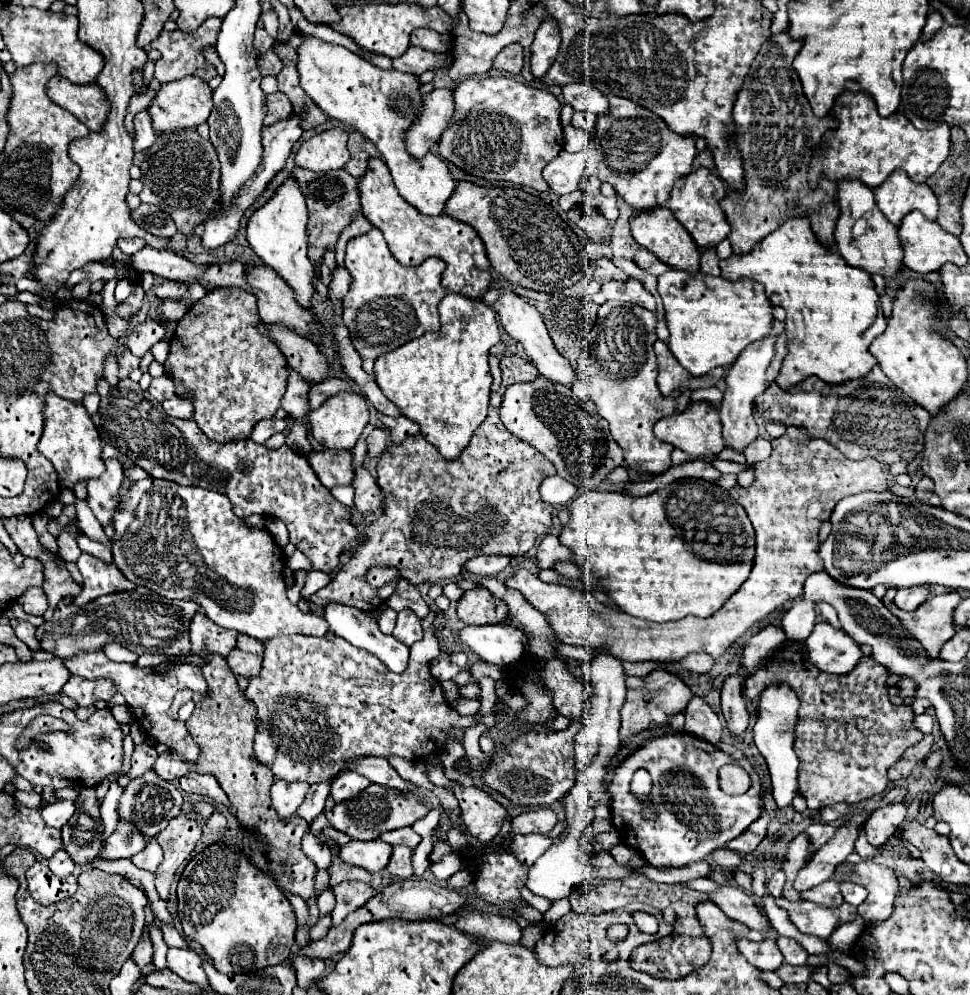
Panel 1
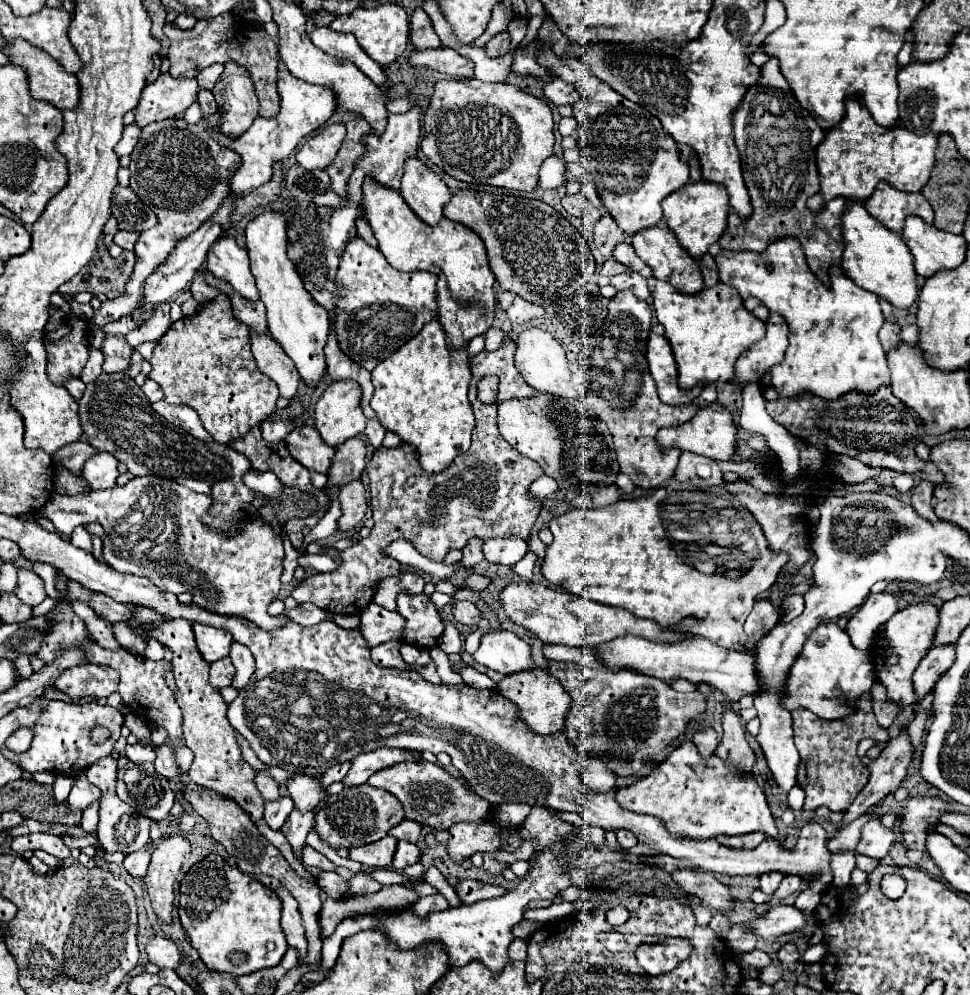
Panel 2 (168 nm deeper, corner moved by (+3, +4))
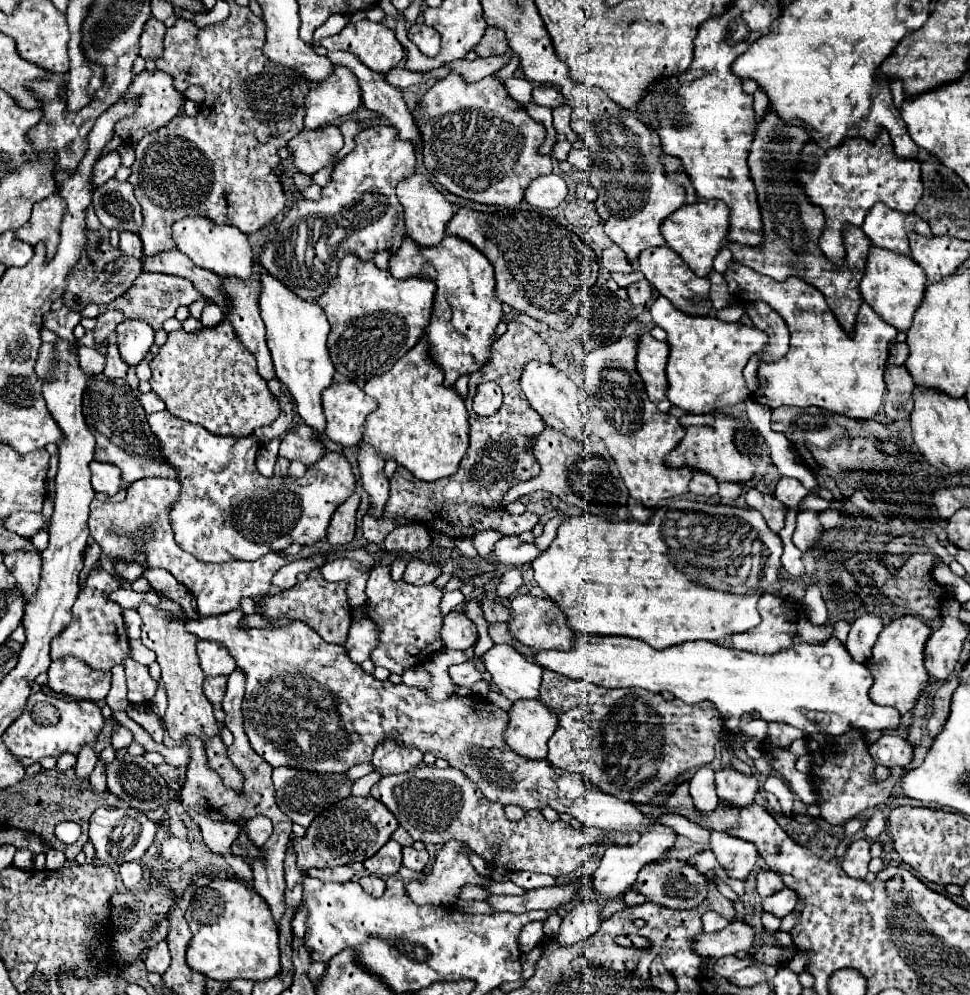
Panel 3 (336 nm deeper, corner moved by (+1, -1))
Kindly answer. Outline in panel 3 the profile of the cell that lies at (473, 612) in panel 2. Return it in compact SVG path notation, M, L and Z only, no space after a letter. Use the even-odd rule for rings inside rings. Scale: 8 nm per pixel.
M451 611L443 621L439 637L445 649L467 651L477 641L477 627L467 615Z

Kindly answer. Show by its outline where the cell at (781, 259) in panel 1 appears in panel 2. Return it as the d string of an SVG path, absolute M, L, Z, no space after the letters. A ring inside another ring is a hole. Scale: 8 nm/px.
M793 236L771 242L765 252L721 250L715 256L715 262L719 268L721 282L737 288L737 292L743 298L755 296L755 298L763 300L763 304L771 312L781 314L785 318L785 322L789 324L789 348L785 352L785 360L781 364L773 366L765 378L760 381L765 398L799 396L801 392L813 392L827 400L831 400L831 398L835 400L837 396L843 396L849 390L875 392L881 384L889 384L889 368L887 368L887 360L885 360L885 350L877 338L877 332L885 322L881 306L879 306L879 298L873 292L859 288L849 276L843 274L841 268L833 266L829 270L831 286L825 286L821 280L817 280L817 276L807 266L801 244Z

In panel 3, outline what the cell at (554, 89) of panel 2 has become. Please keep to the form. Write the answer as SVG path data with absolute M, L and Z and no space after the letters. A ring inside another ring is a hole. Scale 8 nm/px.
M537 85L537 87L533 87L531 95L533 95L533 103L545 105L545 107L551 107L551 109L567 103L565 97L555 87L549 87L549 85Z

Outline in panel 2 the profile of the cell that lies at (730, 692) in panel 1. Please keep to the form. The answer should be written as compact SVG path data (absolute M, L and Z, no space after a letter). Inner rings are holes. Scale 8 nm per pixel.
M731 708L723 712L723 730L725 732L715 754L727 764L737 764L739 770L751 772L755 764L755 754L745 740L745 728L743 728L741 716Z

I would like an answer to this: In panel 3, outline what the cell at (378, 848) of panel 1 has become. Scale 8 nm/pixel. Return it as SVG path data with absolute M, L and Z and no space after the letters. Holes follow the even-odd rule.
M387 841L371 859L367 859L365 869L377 877L395 875L401 869L401 845L397 841Z

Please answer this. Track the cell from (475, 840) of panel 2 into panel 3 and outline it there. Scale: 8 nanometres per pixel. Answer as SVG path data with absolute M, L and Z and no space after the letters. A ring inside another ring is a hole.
M449 841L435 857L435 865L431 865L431 871L425 873L425 879L421 881L409 881L407 883L407 895L411 897L413 903L417 905L455 905L457 899L459 899L459 893L465 885L481 885L481 887L487 887L491 877L483 877L479 875L469 857L467 857L467 847L465 845L459 845L459 841Z

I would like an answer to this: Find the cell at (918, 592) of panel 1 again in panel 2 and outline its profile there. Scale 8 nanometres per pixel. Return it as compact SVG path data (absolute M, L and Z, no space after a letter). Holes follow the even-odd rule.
M891 592L869 594L847 624L847 634L853 640L853 646L859 650L869 650L873 646L879 626L885 620L889 620L897 610L899 610L897 594Z

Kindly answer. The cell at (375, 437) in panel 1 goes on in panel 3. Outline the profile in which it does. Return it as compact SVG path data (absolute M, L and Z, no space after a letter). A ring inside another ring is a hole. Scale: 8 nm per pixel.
M169 411L151 413L147 423L159 441L161 457L177 471L181 485L179 501L169 509L175 543L203 561L255 561L265 553L279 553L291 543L315 545L325 537L335 509L355 493L351 465L339 453L325 453L301 479L265 477L255 467L259 441L253 435L213 435Z

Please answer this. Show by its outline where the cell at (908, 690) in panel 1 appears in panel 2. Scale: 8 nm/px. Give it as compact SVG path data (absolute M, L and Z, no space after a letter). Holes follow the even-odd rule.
M919 602L911 604L899 612L895 612L879 630L879 636L869 650L871 660L875 662L877 680L885 684L887 698L901 706L911 706L917 702L915 686L913 686L913 672L923 660L925 652L931 648L935 638L935 628L939 626L939 608L931 602Z

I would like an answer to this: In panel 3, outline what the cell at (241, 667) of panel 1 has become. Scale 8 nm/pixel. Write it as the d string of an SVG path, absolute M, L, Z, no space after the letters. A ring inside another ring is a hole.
M205 677L203 693L213 705L217 705L225 697L225 687L227 687L227 677Z

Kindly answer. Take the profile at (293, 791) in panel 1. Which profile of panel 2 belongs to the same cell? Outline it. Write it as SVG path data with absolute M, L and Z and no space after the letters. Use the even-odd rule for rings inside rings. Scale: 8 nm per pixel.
M283 794L279 796L277 800L271 800L271 802L265 802L265 816L263 820L273 828L273 830L281 830L283 822L287 820L289 812L293 810L293 798L289 794Z

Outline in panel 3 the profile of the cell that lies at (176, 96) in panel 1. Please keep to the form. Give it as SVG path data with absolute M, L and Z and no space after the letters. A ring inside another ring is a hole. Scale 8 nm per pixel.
M141 71L139 75L133 77L133 83L129 87L129 91L125 93L127 101L129 99L135 99L137 105L135 105L135 111L127 117L123 117L117 125L115 125L115 135L119 135L125 143L137 143L141 141L145 135L157 131L159 127L167 125L175 115L179 115L181 107L183 107L183 93L179 93L175 87L173 87L173 81L167 73L163 71Z

